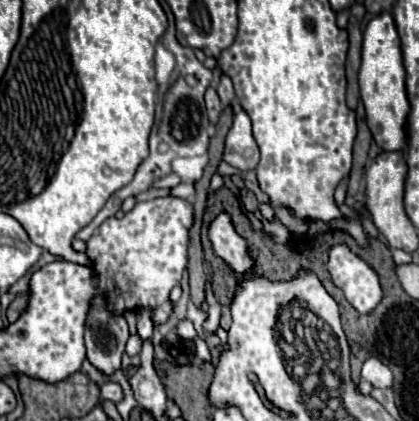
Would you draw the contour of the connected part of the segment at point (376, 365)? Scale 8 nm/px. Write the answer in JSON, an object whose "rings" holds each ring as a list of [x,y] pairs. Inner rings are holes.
{"rings":[[[370,357],[370,359],[364,361],[360,375],[362,375],[362,379],[370,381],[374,387],[380,387],[380,389],[392,387],[392,373],[390,373],[390,369],[376,357]]]}

